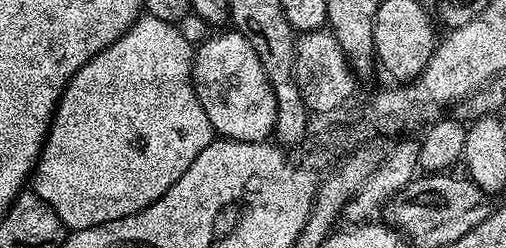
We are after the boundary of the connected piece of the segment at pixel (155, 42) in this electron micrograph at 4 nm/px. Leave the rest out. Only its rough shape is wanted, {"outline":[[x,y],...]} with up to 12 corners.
{"outline":[[179,25],[68,82],[30,186],[69,231],[154,204],[214,140]]}

